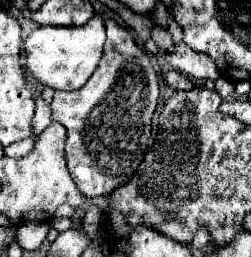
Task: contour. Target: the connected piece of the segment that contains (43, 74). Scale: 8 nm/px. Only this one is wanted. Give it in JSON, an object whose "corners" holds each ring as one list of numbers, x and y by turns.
{"corners":[[93,16,85,28,37,26,27,38,23,48,27,74,51,90,79,90,95,72,105,44,105,26,99,16]]}

